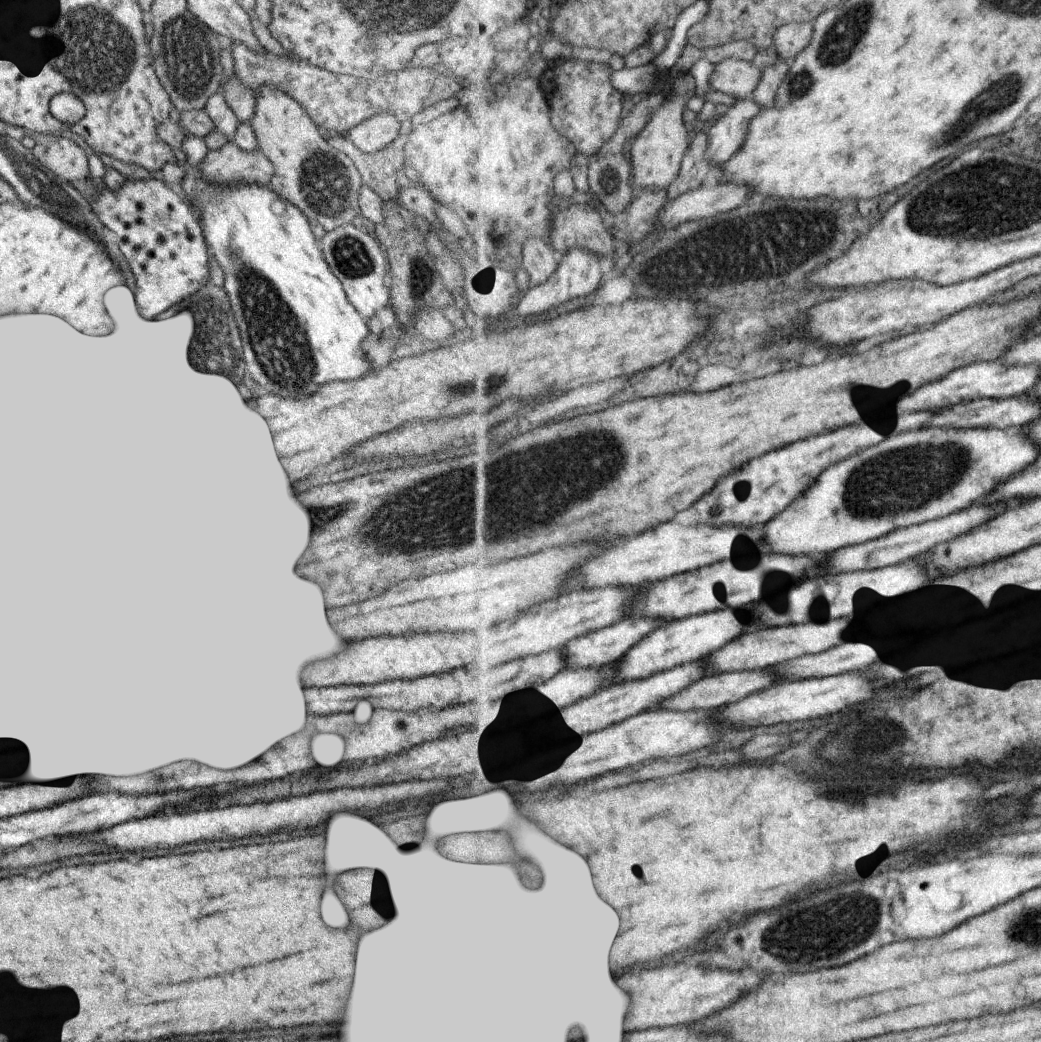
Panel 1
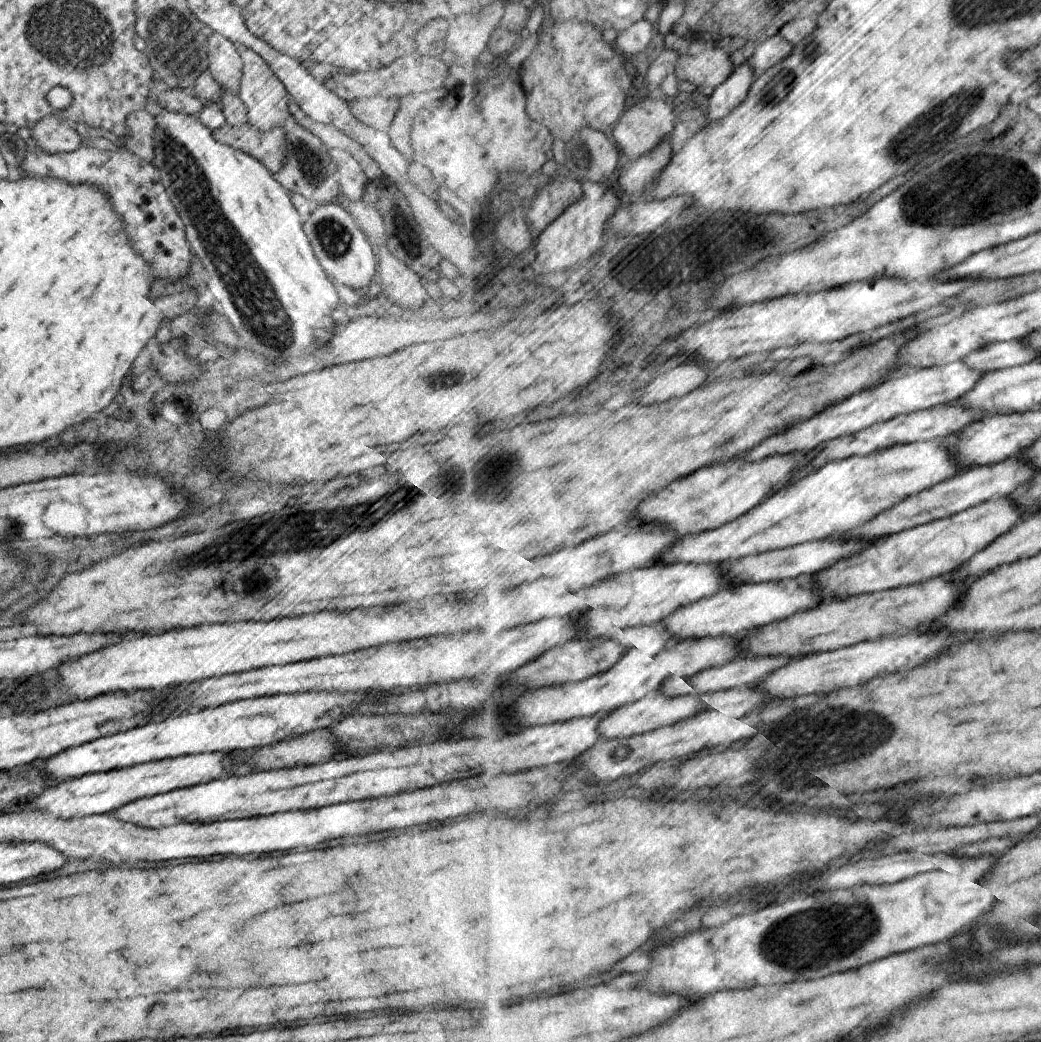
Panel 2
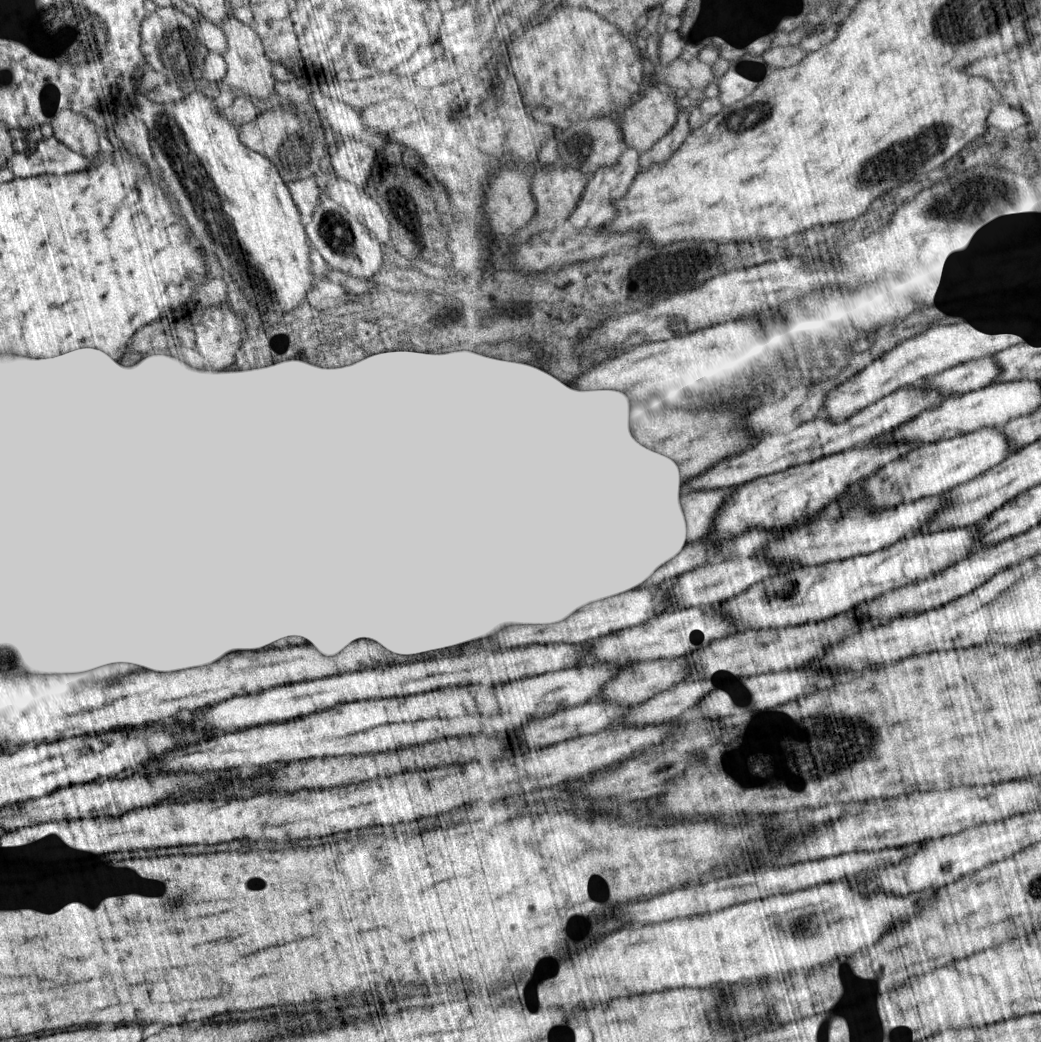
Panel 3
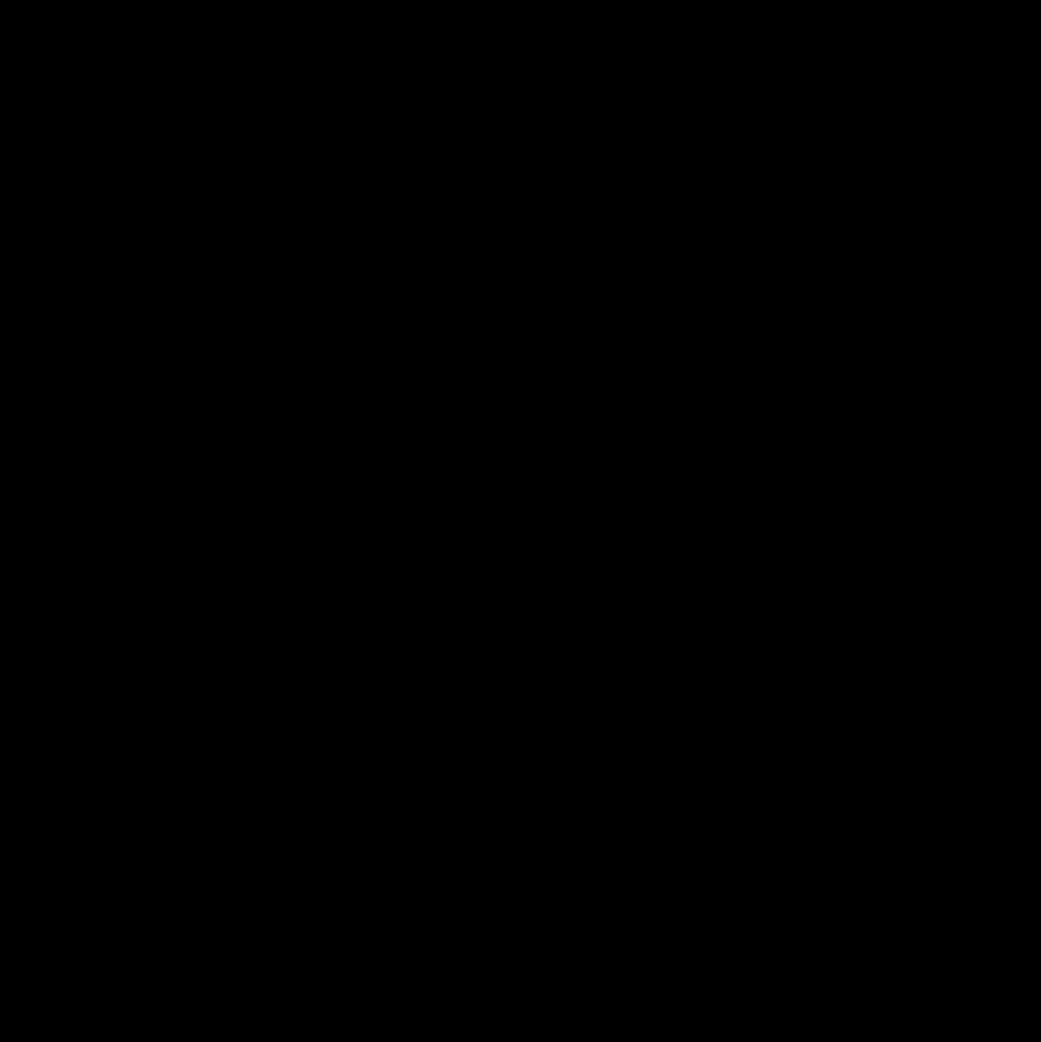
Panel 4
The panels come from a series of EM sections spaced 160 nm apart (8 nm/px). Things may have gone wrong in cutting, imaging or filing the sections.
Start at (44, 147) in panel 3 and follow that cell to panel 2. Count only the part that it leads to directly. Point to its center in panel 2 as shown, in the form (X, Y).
(154, 229)

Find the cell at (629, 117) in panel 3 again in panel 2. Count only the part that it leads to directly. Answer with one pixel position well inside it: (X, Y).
(648, 122)

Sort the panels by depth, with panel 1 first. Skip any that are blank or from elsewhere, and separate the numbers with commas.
1, 2, 3

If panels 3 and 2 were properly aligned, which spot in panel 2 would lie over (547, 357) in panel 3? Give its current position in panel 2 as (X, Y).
(543, 347)

